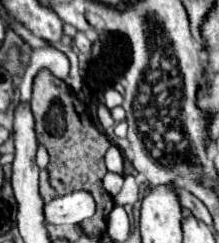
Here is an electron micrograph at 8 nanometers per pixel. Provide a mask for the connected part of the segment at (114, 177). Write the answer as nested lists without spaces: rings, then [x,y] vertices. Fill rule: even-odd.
[[[107,173],[107,175],[103,177],[103,187],[105,187],[111,195],[117,195],[117,193],[121,191],[121,187],[123,187],[123,177],[117,175],[117,173]]]

